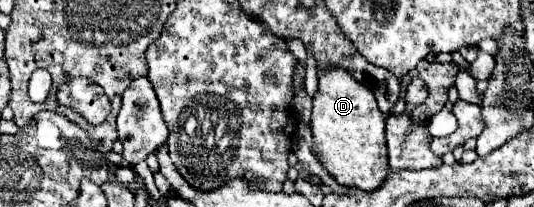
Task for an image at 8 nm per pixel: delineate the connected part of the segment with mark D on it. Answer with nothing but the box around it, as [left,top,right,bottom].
[310,66,388,190]

